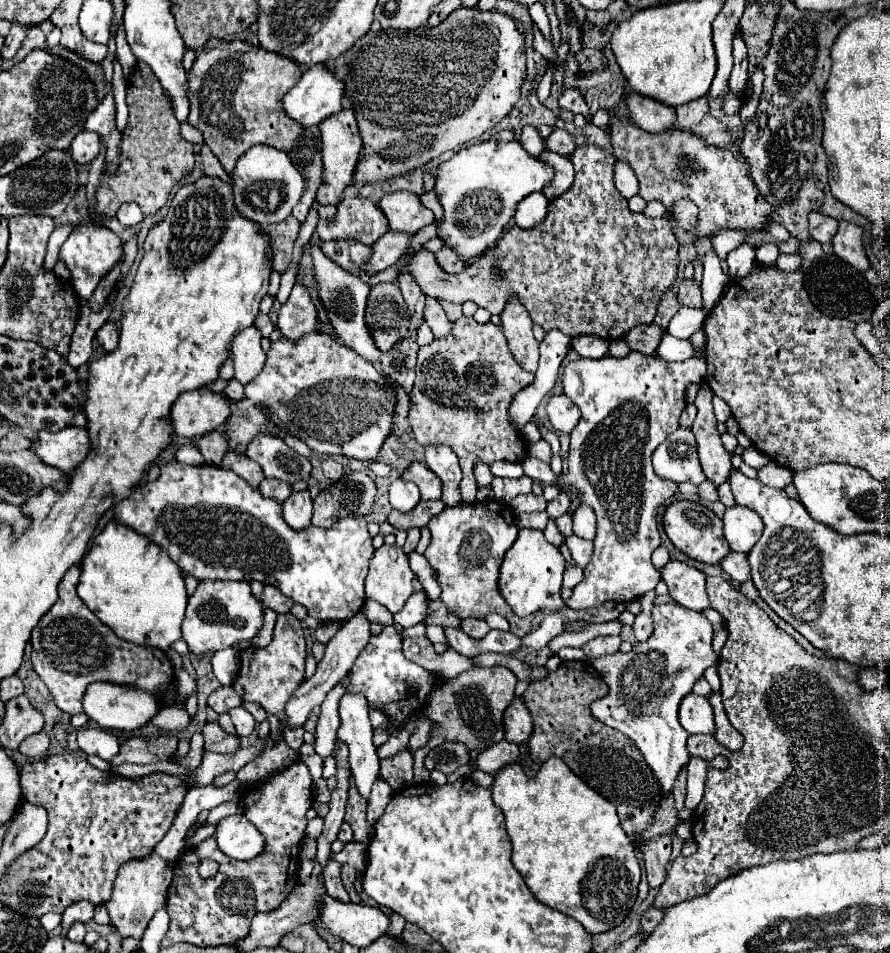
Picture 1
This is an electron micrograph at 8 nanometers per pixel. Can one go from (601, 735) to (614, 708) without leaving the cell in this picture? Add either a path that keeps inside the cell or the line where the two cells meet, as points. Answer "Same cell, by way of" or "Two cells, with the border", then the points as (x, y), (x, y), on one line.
Two cells, with the border (599, 672), (602, 679), (609, 686), (609, 694), (600, 700), (595, 700), (590, 711), (603, 724), (626, 734), (636, 744), (638, 751)

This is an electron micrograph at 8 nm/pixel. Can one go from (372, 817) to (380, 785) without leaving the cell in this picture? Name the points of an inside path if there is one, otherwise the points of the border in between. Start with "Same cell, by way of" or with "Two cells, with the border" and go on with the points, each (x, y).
Same cell, by way of (375, 795)

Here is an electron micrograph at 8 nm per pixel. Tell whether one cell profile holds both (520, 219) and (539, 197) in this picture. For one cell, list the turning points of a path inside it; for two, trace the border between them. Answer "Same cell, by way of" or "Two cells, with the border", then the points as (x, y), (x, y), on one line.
Same cell, by way of (528, 208)

